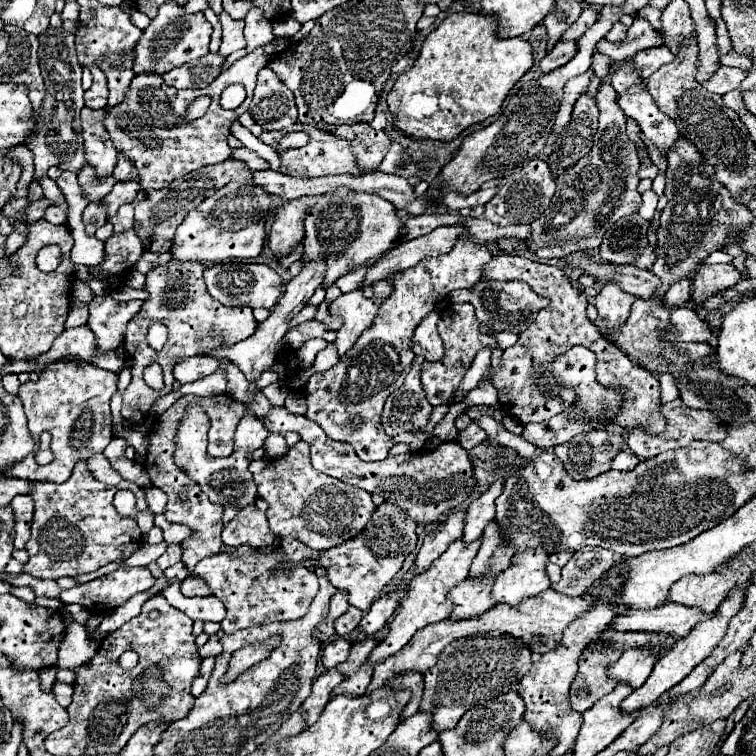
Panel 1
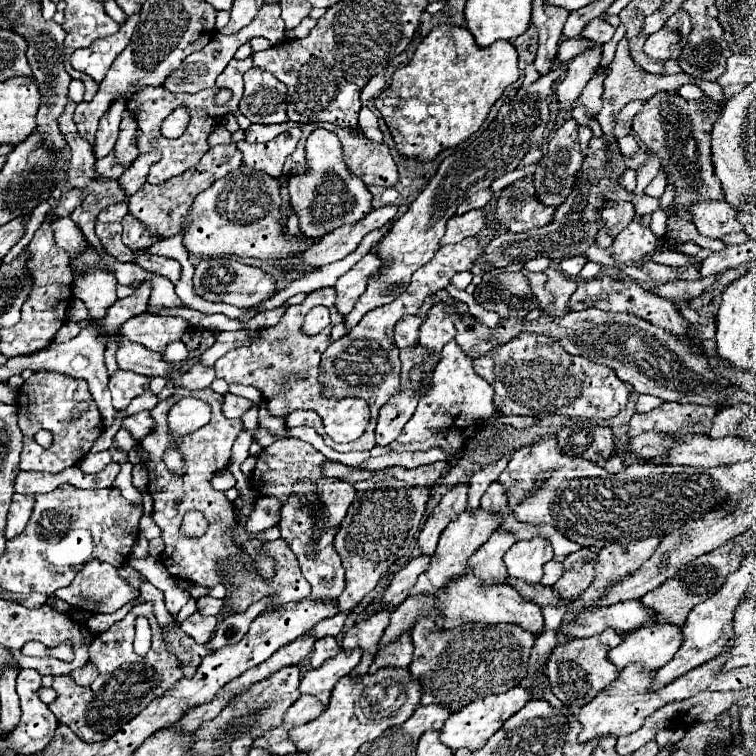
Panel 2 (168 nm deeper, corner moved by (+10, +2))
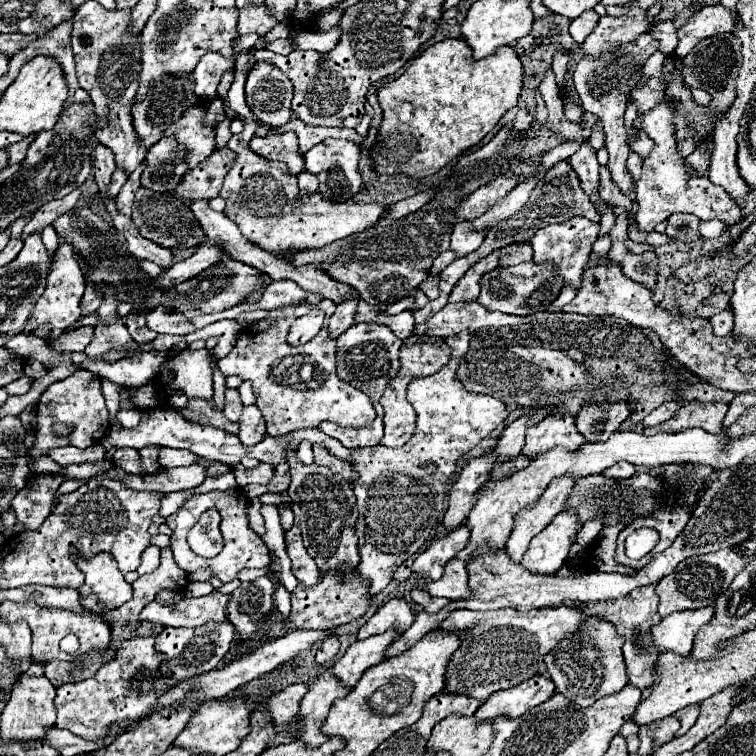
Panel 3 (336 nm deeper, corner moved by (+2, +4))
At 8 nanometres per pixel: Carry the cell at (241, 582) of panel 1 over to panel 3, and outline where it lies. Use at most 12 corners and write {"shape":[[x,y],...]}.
{"shape":[[298,528],[286,532],[292,572],[306,588],[318,584],[320,572],[308,556]]}

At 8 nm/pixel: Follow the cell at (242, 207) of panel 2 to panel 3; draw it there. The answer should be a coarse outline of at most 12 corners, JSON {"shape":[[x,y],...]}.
{"shape":[[228,140],[220,198],[246,240],[294,254],[362,232],[382,204],[298,202],[296,176]]}

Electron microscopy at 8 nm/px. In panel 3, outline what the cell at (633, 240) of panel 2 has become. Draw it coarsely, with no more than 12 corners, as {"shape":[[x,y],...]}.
{"shape":[[672,108],[642,118],[656,142],[636,182],[638,230],[672,212],[726,226],[742,220],[728,192],[690,176]]}

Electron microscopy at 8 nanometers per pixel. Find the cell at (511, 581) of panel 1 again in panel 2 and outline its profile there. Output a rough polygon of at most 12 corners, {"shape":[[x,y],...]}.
{"shape":[[546,538],[516,542],[504,556],[508,574],[538,584],[554,556]]}

